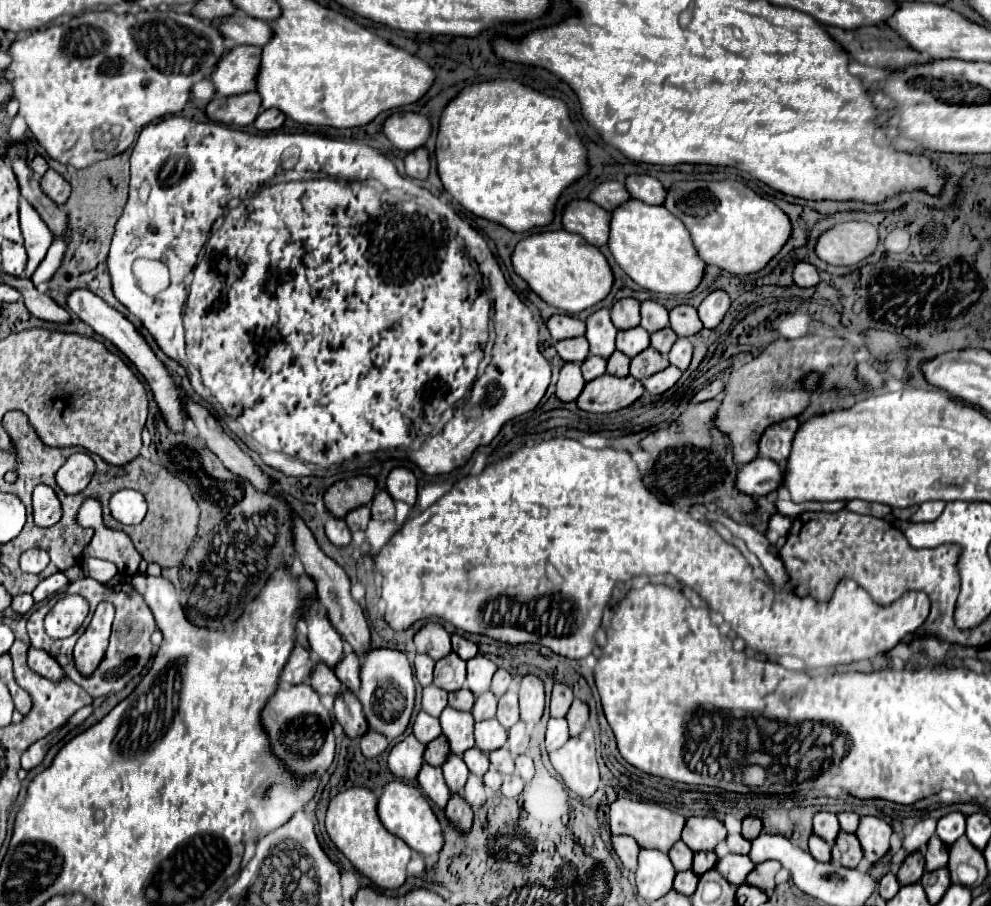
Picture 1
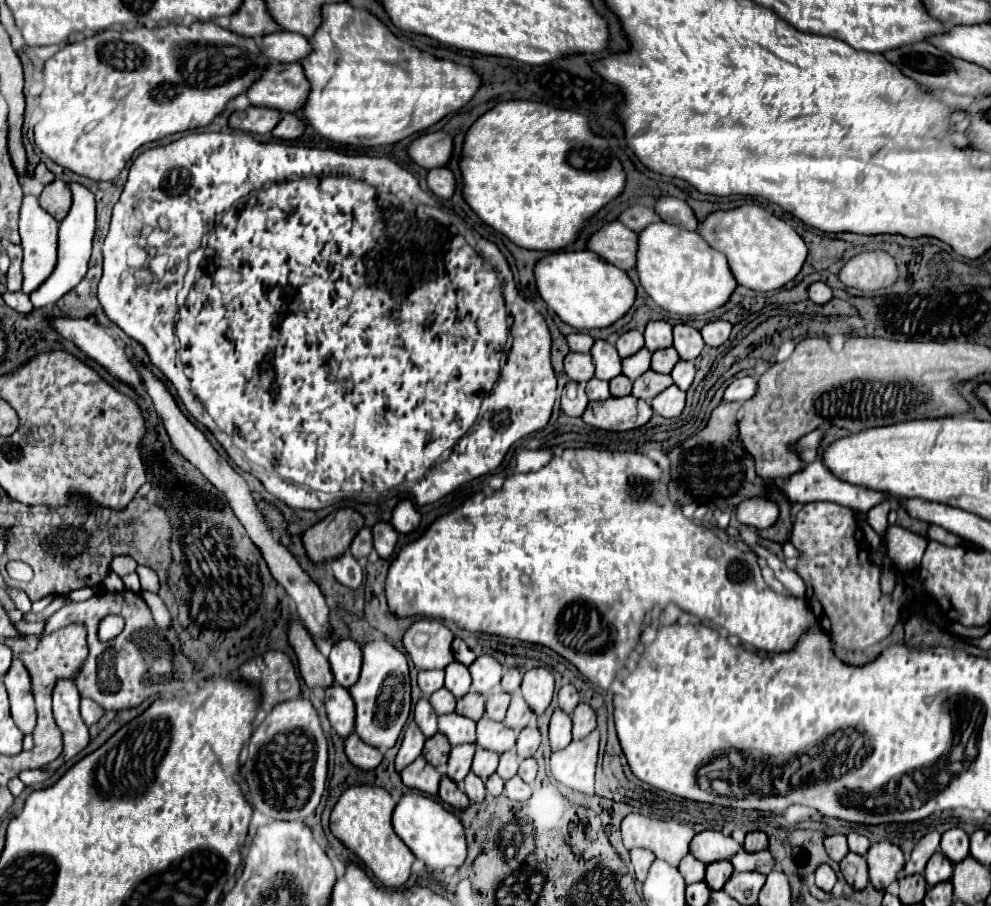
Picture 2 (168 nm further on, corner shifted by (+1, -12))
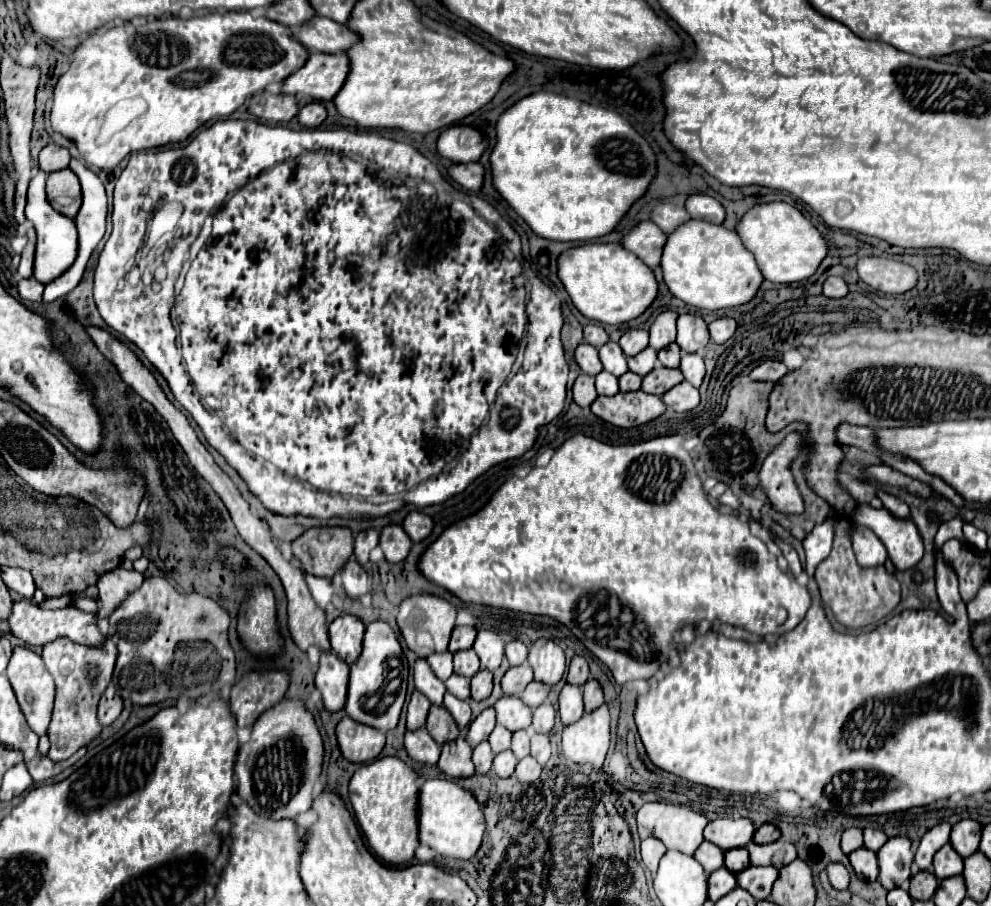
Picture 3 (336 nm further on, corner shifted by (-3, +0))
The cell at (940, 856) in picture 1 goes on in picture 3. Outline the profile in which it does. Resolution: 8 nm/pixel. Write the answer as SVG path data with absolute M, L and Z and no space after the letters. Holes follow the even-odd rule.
M945 844L933 860L933 868L935 868L935 876L939 880L949 878L949 876L957 876L963 872L963 858L951 848L951 844Z

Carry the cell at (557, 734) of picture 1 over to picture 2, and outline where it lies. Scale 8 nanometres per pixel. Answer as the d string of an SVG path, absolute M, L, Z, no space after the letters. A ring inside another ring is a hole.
M555 710L551 716L551 724L549 724L549 742L551 742L551 750L559 750L565 748L571 742L571 716Z

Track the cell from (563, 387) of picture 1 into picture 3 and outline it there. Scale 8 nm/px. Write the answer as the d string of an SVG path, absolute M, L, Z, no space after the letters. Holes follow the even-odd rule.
M579 374L577 380L575 380L575 384L573 384L573 400L575 400L579 406L587 408L587 406L591 406L591 404L595 402L595 398L597 398L597 392L595 392L593 376L589 376L589 374Z

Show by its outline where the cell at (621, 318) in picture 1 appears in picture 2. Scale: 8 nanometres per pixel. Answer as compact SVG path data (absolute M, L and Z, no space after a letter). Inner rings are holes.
M629 330L629 332L625 332L625 334L619 336L619 340L617 340L615 346L617 346L619 356L627 358L627 356L631 356L637 350L643 348L643 334L637 332L637 330Z

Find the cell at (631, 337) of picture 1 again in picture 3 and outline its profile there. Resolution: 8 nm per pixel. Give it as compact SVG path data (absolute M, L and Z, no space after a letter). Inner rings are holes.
M645 348L637 356L629 358L629 370L639 376L647 376L655 366L657 366L657 352L653 348Z

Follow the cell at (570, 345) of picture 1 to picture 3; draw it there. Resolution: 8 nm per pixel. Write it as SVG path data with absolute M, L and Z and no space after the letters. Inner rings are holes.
M579 344L577 350L575 350L575 358L577 358L577 364L579 368L585 372L585 374L591 374L591 376L597 376L603 366L601 366L601 360L599 360L599 354L597 354L597 348L593 348L591 344Z

